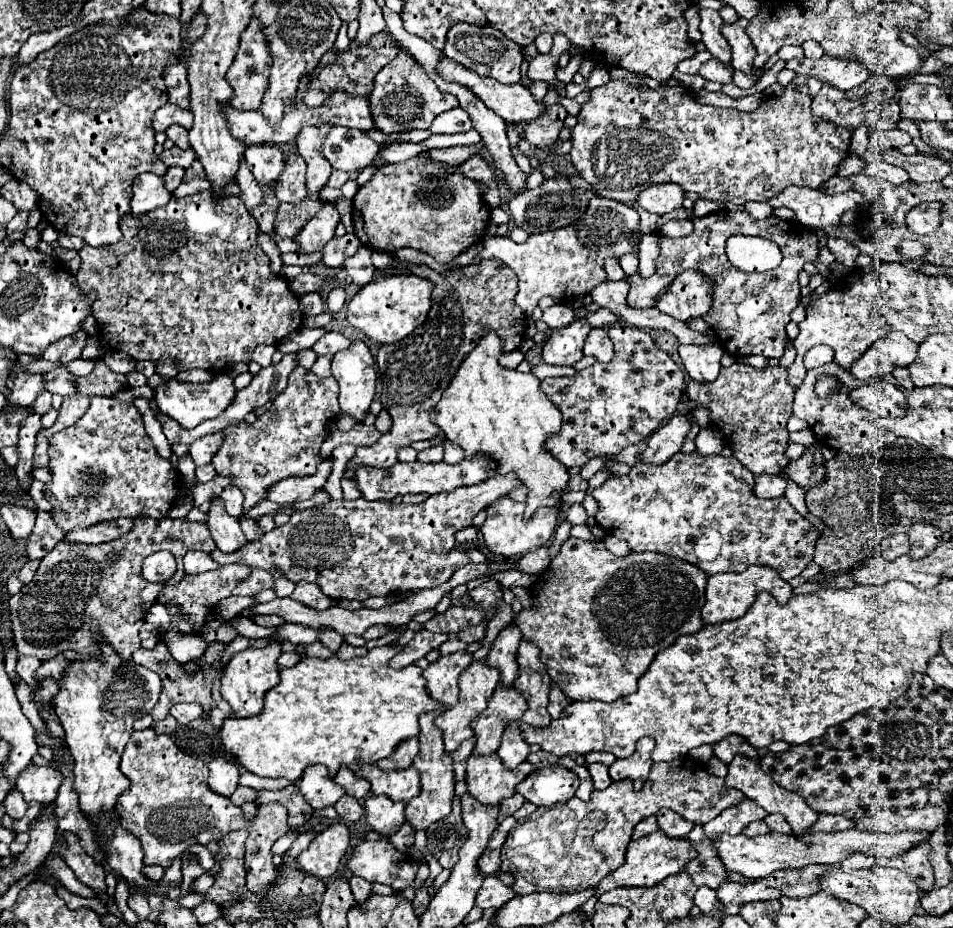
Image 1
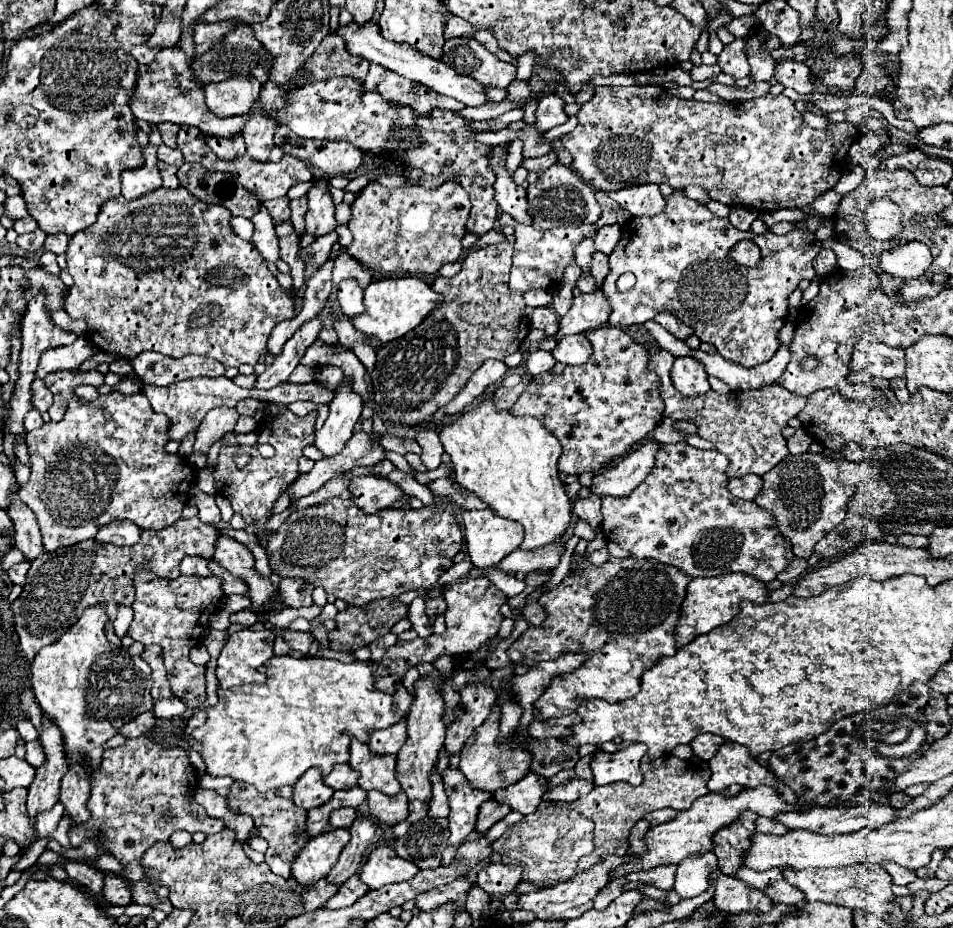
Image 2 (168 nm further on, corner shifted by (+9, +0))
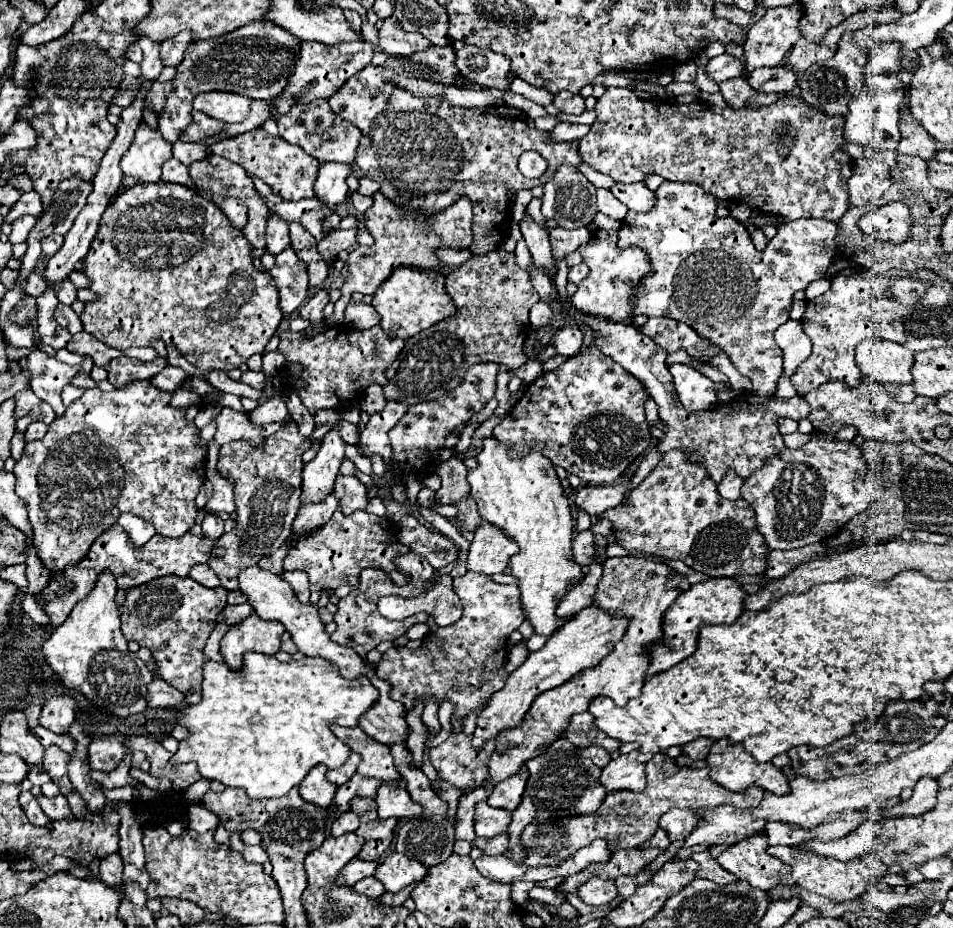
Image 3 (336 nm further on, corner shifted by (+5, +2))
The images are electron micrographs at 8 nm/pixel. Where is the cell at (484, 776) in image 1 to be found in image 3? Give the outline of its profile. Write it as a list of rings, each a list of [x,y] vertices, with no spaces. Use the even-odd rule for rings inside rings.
[[[590,605],[584,611],[580,611],[574,619],[566,621],[554,635],[548,637],[546,645],[530,653],[526,661],[508,675],[506,685],[490,697],[490,703],[478,715],[478,727],[472,737],[474,747],[484,745],[492,737],[498,737],[502,729],[520,725],[536,695],[566,683],[570,677],[574,677],[576,673],[588,667],[596,667],[598,661],[604,659],[614,649],[614,645],[622,639],[626,627],[628,627],[628,617],[604,613],[604,609],[600,609],[598,605]]]

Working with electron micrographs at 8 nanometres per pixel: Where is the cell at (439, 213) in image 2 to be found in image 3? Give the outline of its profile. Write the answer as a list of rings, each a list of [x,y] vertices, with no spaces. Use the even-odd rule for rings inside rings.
[[[380,191],[372,197],[374,199],[374,205],[366,211],[364,219],[360,221],[360,225],[364,223],[364,227],[370,231],[370,235],[374,237],[374,245],[372,247],[356,247],[354,251],[350,251],[348,255],[348,269],[350,269],[350,279],[342,285],[342,299],[336,301],[336,309],[334,309],[334,315],[328,319],[328,323],[338,323],[340,317],[342,317],[342,309],[348,305],[350,301],[350,295],[354,291],[362,293],[362,295],[374,295],[378,285],[382,285],[396,267],[418,267],[418,269],[440,269],[442,265],[438,263],[436,259],[436,249],[438,247],[450,247],[450,249],[466,249],[470,243],[472,243],[472,231],[470,231],[470,225],[472,225],[472,203],[468,197],[462,197],[458,203],[450,205],[448,209],[432,215],[432,217],[424,217],[422,213],[418,215],[412,215],[408,217],[408,213],[400,207],[396,207],[392,201],[388,201]]]

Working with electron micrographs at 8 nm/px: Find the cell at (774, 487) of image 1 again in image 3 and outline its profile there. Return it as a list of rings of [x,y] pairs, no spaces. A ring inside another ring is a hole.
[[[728,473],[720,483],[718,483],[718,491],[722,493],[724,499],[730,499],[730,501],[736,501],[740,499],[740,487],[742,487],[742,479],[736,477],[736,473]]]

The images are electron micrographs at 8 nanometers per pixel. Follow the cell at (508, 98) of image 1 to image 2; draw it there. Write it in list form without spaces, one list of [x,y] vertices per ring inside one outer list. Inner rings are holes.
[[[370,21],[366,25],[356,25],[356,23],[350,23],[348,27],[342,27],[336,31],[340,37],[344,37],[346,41],[346,47],[348,47],[348,53],[352,55],[358,55],[358,57],[364,57],[372,63],[378,63],[402,77],[408,77],[412,81],[418,81],[426,87],[430,87],[432,91],[436,93],[442,93],[442,95],[450,95],[454,99],[458,99],[460,103],[464,103],[466,107],[480,107],[484,103],[488,103],[488,95],[486,95],[486,87],[482,83],[476,83],[476,79],[468,77],[468,75],[460,75],[456,73],[452,67],[448,67],[444,61],[440,59],[432,59],[420,51],[416,51],[412,45],[408,43],[388,43],[388,39],[384,39],[380,35],[380,27],[378,23]]]

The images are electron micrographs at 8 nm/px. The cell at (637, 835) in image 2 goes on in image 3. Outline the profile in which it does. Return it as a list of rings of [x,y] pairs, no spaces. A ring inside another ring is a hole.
[[[658,829],[654,835],[652,835],[652,839],[648,839],[644,845],[640,845],[640,849],[648,849],[648,847],[658,847],[658,849],[666,849],[670,845],[670,839],[668,839],[668,835],[666,835],[666,831],[664,829]]]

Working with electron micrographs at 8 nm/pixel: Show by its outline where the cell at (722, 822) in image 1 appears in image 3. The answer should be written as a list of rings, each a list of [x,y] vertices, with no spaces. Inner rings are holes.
[[[752,835],[722,851],[718,863],[738,879],[748,881],[750,885],[764,891],[777,885],[796,884],[792,878],[792,869],[768,855],[766,847],[768,841],[764,835]]]

